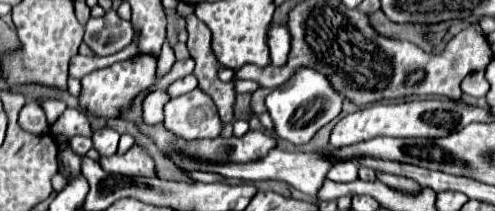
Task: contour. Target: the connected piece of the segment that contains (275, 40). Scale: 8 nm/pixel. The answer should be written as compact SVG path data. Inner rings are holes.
M272 24L268 30L268 48L270 48L270 60L276 66L282 66L288 58L288 50L290 50L290 34L288 28L282 24Z

